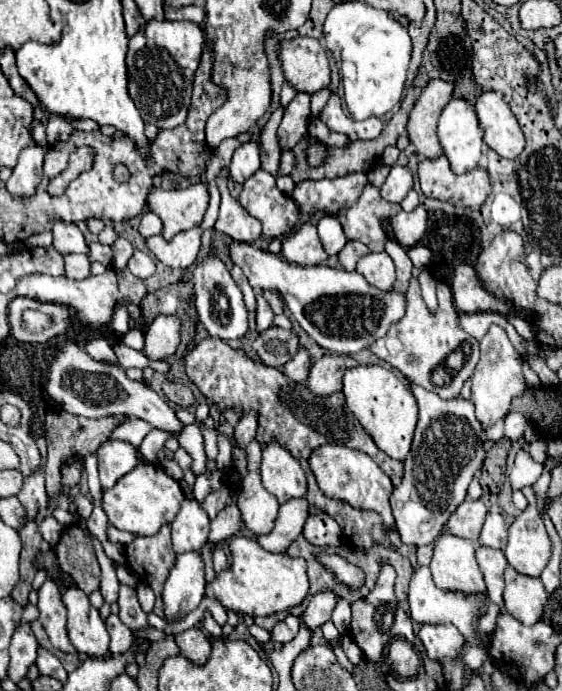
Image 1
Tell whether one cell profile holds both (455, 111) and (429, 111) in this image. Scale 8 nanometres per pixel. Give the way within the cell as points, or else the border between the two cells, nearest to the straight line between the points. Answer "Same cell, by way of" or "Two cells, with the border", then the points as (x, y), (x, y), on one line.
Two cells, with the border (444, 156), (443, 148), (437, 137), (437, 125), (443, 109), (454, 96)

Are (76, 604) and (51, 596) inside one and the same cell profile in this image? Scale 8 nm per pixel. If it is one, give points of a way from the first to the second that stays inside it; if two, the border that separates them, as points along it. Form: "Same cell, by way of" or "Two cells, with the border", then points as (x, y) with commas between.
Two cells, with the border (62, 590), (63, 603), (65, 604), (67, 610), (67, 633), (69, 639), (71, 640), (71, 643), (73, 644), (73, 647), (76, 650)

